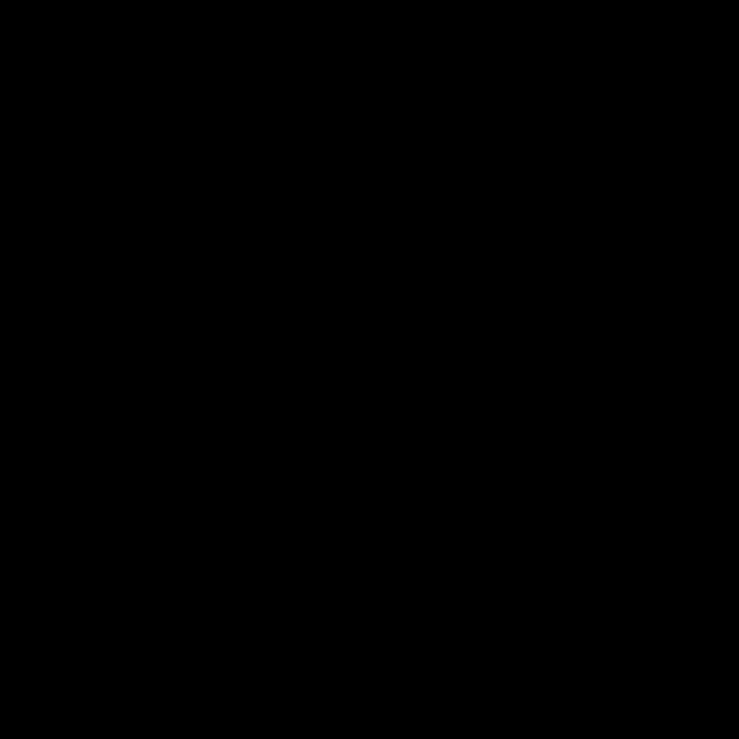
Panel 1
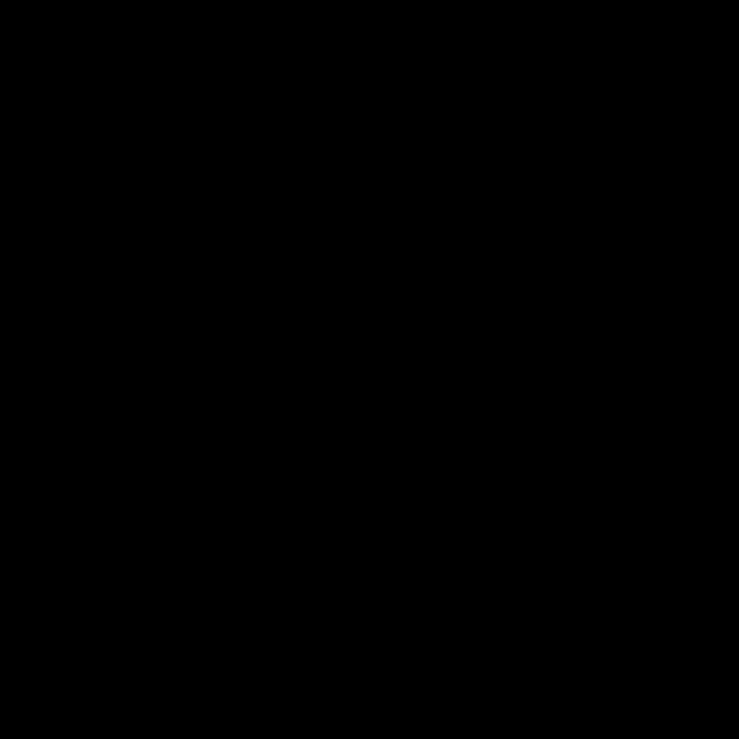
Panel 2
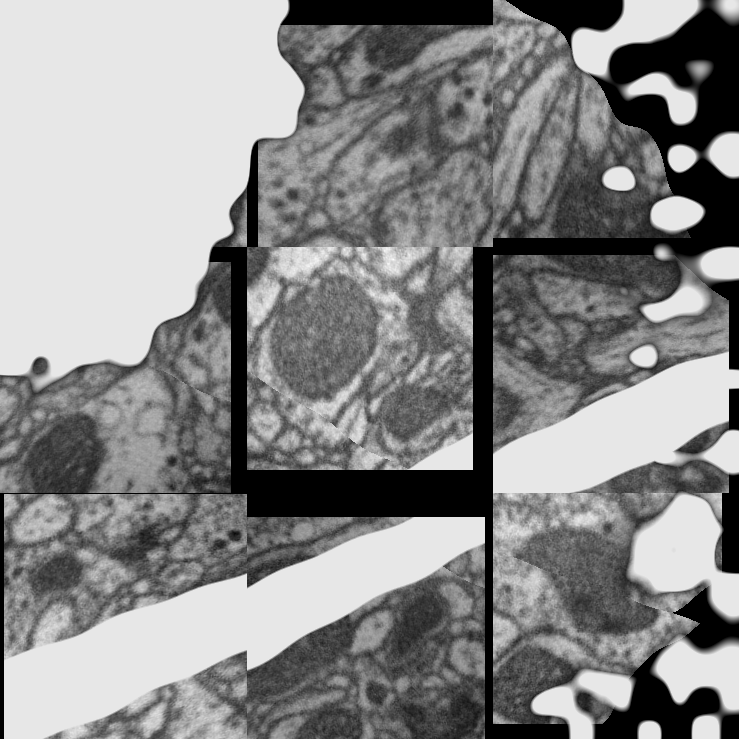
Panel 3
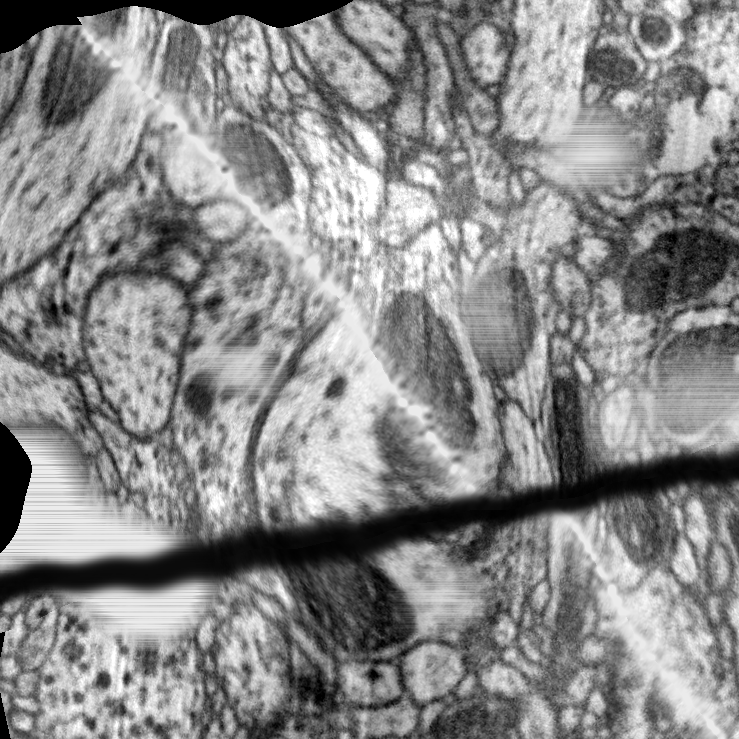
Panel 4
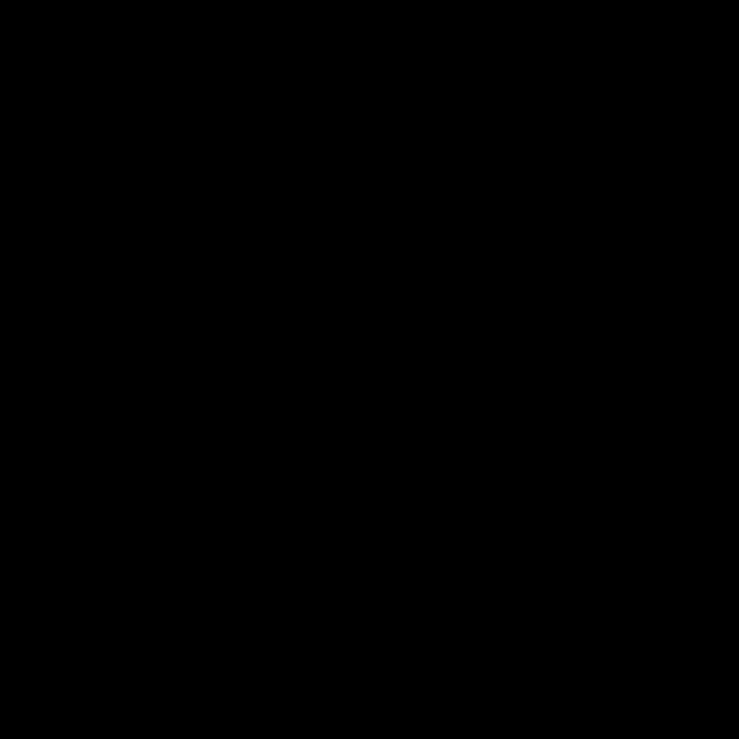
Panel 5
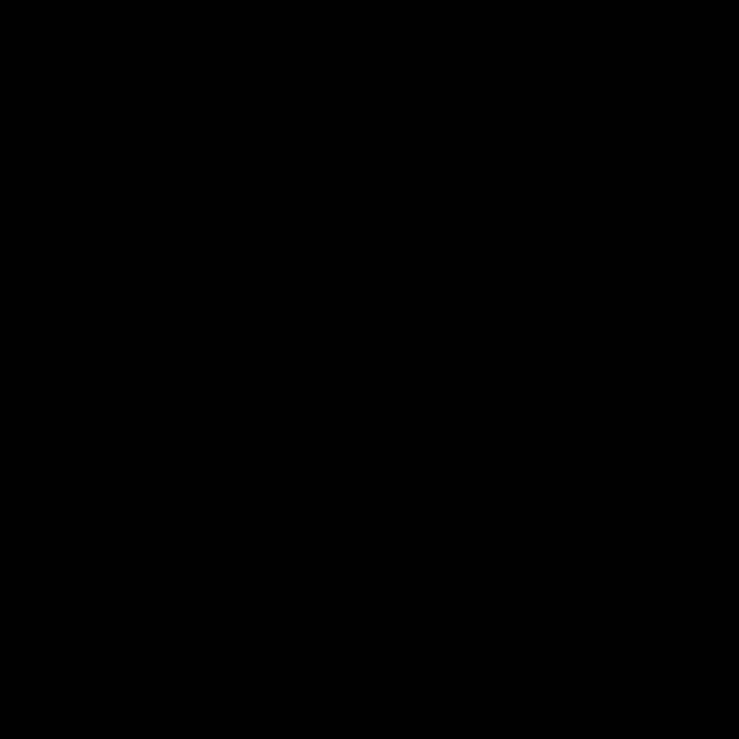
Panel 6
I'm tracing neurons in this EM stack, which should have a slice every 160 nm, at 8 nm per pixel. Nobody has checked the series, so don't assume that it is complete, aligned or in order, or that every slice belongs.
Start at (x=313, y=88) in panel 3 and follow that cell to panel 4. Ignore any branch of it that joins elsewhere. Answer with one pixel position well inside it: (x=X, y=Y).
(x=221, y=219)

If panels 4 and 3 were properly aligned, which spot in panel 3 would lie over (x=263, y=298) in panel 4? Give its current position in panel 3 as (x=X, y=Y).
(x=289, y=169)

